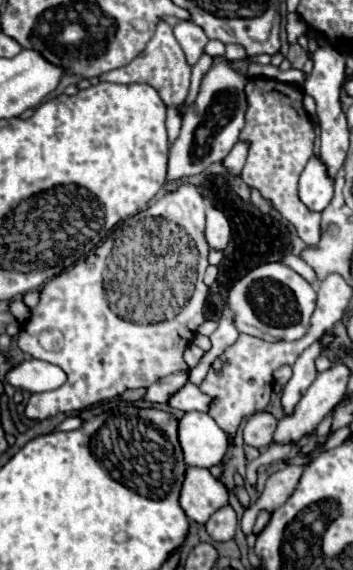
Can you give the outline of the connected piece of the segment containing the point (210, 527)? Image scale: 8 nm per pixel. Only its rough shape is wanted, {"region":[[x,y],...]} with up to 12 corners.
{"region":[[230,506],[218,510],[206,524],[216,542],[228,542],[236,532]]}

